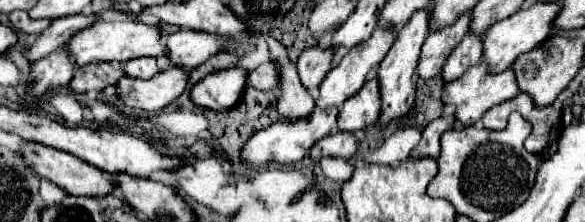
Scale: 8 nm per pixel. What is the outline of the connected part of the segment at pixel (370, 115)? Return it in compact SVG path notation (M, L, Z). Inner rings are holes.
M368 80L358 94L348 98L338 112L338 130L356 132L376 124L380 116L380 88L378 80Z

